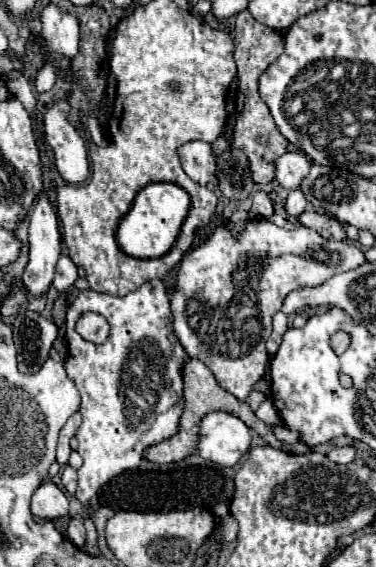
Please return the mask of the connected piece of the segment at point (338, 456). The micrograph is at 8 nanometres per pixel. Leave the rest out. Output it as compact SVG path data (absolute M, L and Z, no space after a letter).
M344 445L344 447L334 447L328 453L328 459L334 463L340 463L340 465L346 465L346 463L354 461L354 455L356 455L356 449L350 445Z

